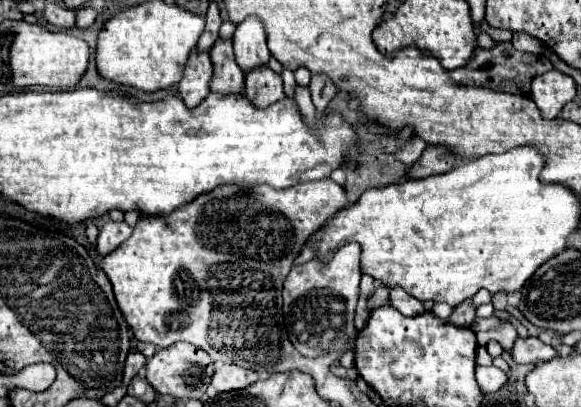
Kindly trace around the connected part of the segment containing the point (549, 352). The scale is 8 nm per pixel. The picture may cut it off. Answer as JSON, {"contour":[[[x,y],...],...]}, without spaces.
{"contour":[[[518,337],[512,347],[512,357],[516,363],[542,363],[558,357],[558,351],[552,345],[542,343],[538,337]]]}

